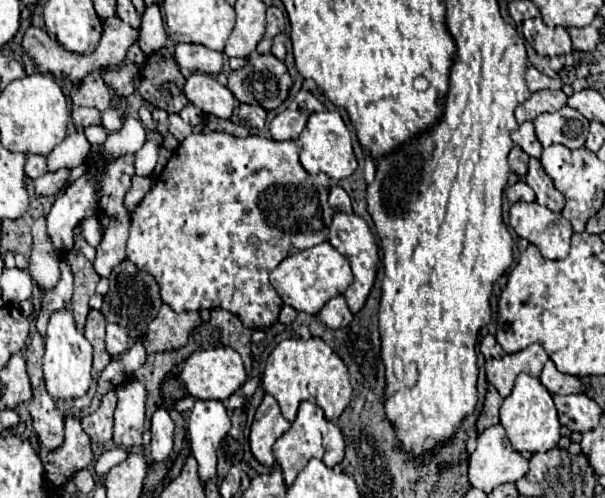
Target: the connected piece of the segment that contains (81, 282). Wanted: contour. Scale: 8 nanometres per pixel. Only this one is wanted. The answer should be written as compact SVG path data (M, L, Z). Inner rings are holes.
M71 249L65 253L65 263L71 267L71 273L75 277L75 291L73 291L73 301L71 301L71 311L77 323L77 331L83 333L85 319L89 313L89 299L95 295L95 285L99 283L99 275L95 273L91 261L79 251Z

